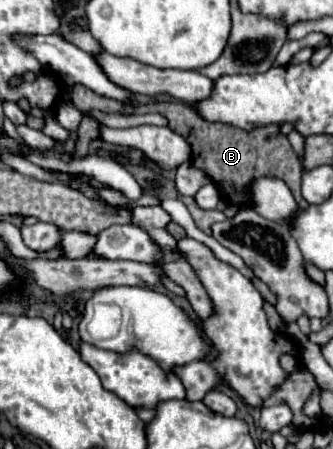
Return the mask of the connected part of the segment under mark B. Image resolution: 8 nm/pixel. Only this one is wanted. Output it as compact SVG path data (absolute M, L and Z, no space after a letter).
M74 85L72 89L72 103L82 111L82 123L80 123L80 139L82 141L92 141L92 139L100 139L100 129L104 127L98 119L94 119L92 115L88 115L90 111L104 111L104 113L122 113L122 115L146 115L146 113L160 113L168 119L168 127L182 135L190 147L192 147L192 155L190 155L190 163L194 167L198 167L200 171L204 171L212 183L218 185L220 189L220 197L224 199L224 203L228 203L230 207L236 209L244 209L244 207L252 207L252 181L260 179L260 177L276 177L282 179L296 203L306 209L308 203L302 199L300 195L300 181L302 181L302 165L300 165L300 157L294 153L294 149L290 147L288 139L284 135L278 133L278 125L268 125L268 127L258 127L254 131L242 131L238 127L232 125L224 125L224 123L210 123L206 119L202 119L192 105L176 101L176 99L164 99L164 101L156 101L150 105L128 105L128 103L120 103L114 99L106 99L96 95L94 91L90 91L84 85Z

